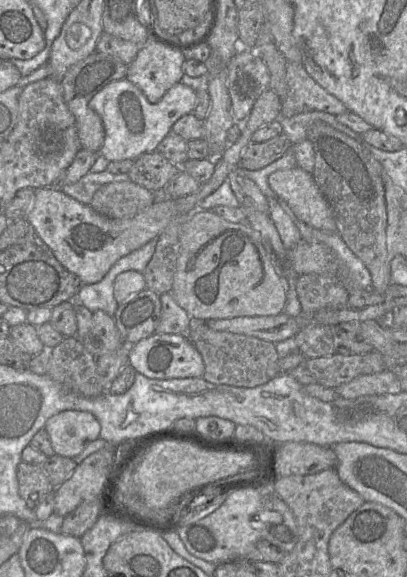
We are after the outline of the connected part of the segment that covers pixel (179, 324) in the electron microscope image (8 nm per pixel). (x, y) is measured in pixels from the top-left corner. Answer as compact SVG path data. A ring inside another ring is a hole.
M171 292L160 295L161 319L156 328L157 334L186 334L192 327L192 318L181 308Z

